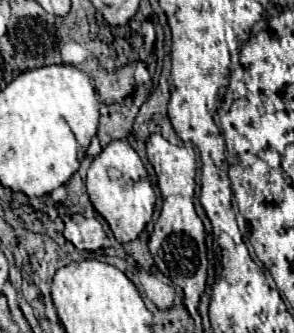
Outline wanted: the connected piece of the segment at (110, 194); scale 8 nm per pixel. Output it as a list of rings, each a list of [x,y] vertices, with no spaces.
[[[126,139],[112,141],[108,147],[102,149],[102,153],[92,161],[88,169],[86,179],[88,197],[94,205],[94,209],[108,221],[116,241],[128,243],[134,241],[146,227],[146,223],[152,219],[154,211],[154,189],[148,179],[148,173],[136,155],[136,151],[130,147]]]

